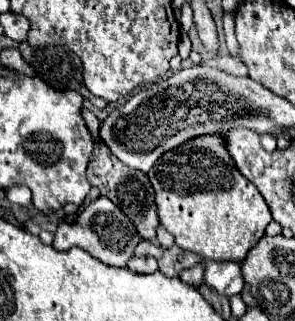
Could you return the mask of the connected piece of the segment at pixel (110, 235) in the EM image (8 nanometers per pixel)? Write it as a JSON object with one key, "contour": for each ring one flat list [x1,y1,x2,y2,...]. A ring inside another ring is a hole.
{"contour":[[100,196,94,202,90,202,86,206,86,210,82,210,74,222,58,224,52,246,56,250,68,250,72,246,78,246,78,248,86,250,90,256,98,258,100,262,122,268,134,256,134,248,138,246,140,240,142,240,142,236,136,232,130,218,118,206,114,206,106,196]]}

